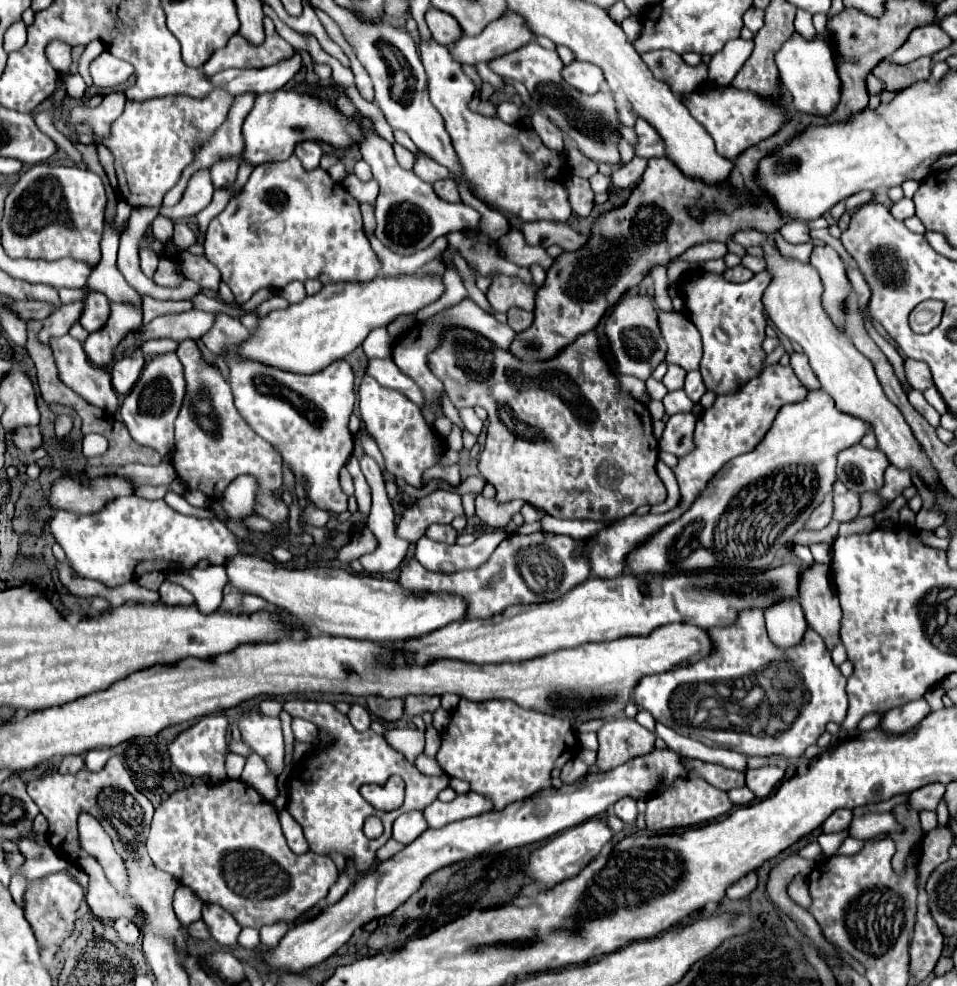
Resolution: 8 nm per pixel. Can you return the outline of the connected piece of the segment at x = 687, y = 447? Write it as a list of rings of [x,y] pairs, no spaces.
[[[693,413],[671,415],[665,425],[665,431],[659,439],[659,451],[673,453],[675,457],[685,457],[685,453],[691,453],[695,421],[697,421],[697,417]]]

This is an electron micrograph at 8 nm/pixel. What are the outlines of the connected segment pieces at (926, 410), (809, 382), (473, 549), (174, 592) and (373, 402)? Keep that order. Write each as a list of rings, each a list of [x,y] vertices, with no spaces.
[[[911,391],[909,393],[909,401],[911,401],[911,405],[933,425],[933,427],[939,427],[939,419],[941,419],[941,415],[925,401],[925,397],[923,397],[923,393],[919,393],[919,391]]]
[[[791,353],[791,367],[795,371],[795,375],[807,385],[807,389],[819,389],[819,381],[813,375],[813,369],[809,367],[809,361],[805,357],[805,353]]]
[[[537,523],[533,525],[523,525],[523,527],[513,527],[513,529],[497,529],[493,533],[485,533],[475,539],[475,543],[461,547],[461,545],[447,545],[447,543],[437,543],[427,537],[421,537],[417,541],[417,551],[415,557],[417,561],[429,569],[429,571],[439,571],[439,573],[457,573],[461,569],[475,569],[483,565],[495,547],[511,537],[511,535],[523,535],[523,533],[533,533],[537,531]]]
[[[163,581],[163,585],[159,587],[159,595],[161,601],[169,606],[193,605],[195,603],[193,595],[187,589],[183,589],[181,585],[171,583],[171,581]]]
[[[363,375],[359,385],[359,411],[361,423],[375,439],[381,455],[385,457],[387,471],[395,477],[401,477],[413,487],[423,487],[423,473],[439,463],[441,455],[445,453],[445,439],[441,439],[433,425],[425,421],[421,409],[403,393],[385,389],[377,381],[373,381],[373,377]]]

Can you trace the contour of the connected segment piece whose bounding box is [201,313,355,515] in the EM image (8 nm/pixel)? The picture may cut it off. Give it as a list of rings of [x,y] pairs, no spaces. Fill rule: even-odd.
[[[217,313],[213,329],[203,335],[201,341],[215,357],[225,359],[235,407],[257,435],[281,451],[283,461],[293,469],[295,477],[307,481],[309,499],[319,509],[335,515],[347,511],[347,495],[339,487],[339,471],[353,453],[353,437],[347,429],[355,405],[351,365],[345,359],[339,359],[325,371],[309,377],[285,373],[271,365],[241,357],[239,345],[249,337],[251,331],[237,319]]]

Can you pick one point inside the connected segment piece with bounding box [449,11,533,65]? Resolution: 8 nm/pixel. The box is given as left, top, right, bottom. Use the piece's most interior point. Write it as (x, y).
(508, 33)

